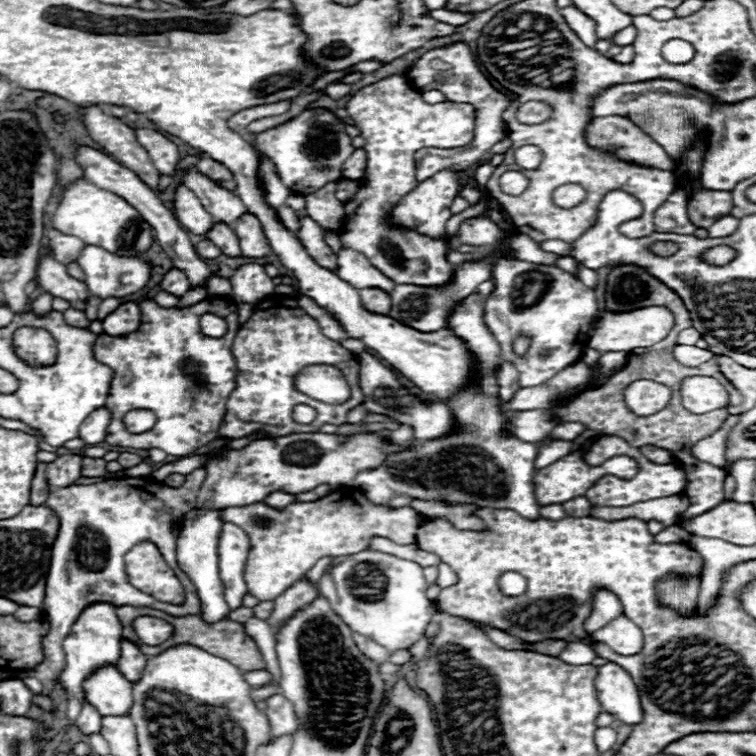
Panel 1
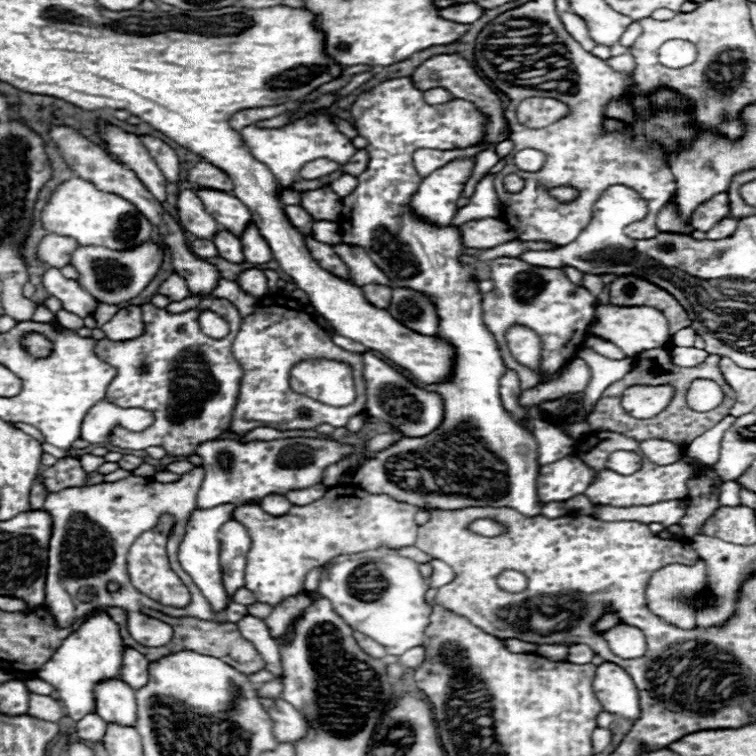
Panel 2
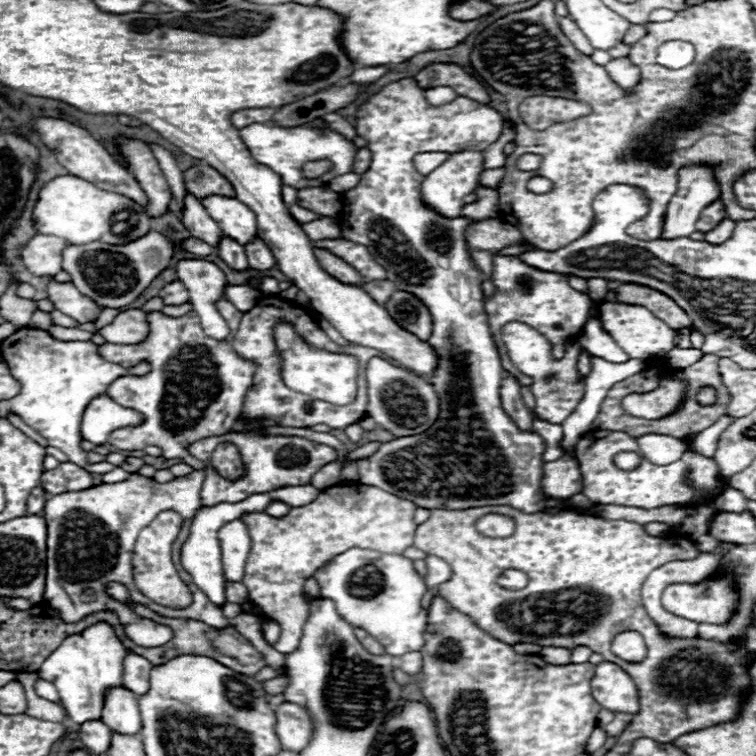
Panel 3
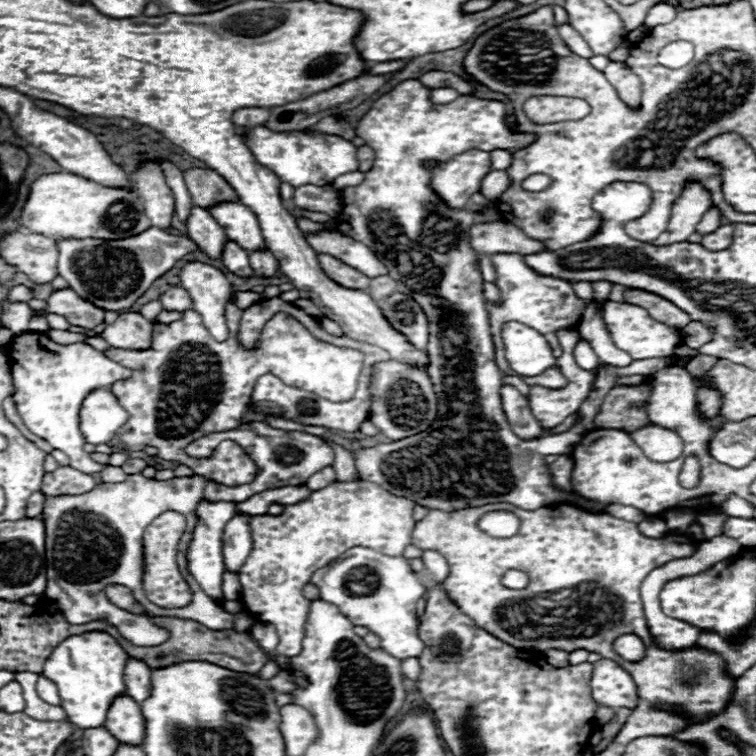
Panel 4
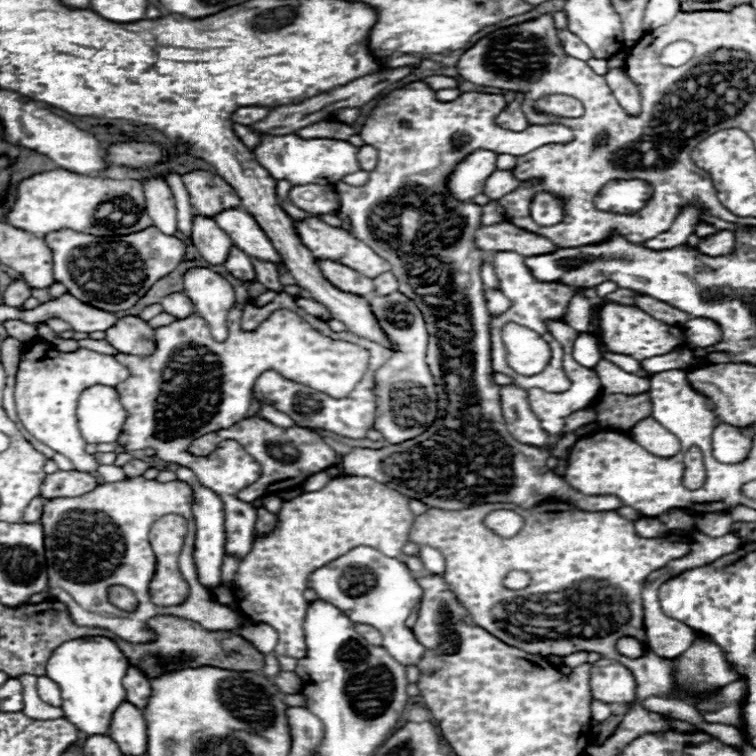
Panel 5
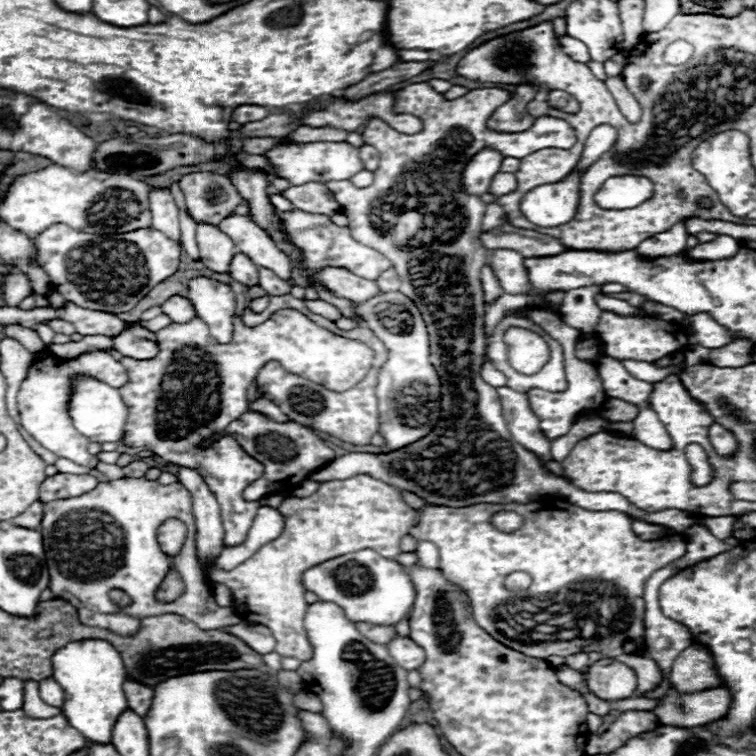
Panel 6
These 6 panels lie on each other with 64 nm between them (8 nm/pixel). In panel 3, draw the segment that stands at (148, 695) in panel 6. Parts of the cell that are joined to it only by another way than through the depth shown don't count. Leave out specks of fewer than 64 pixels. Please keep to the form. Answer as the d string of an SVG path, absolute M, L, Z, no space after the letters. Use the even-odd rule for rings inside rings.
M132 652L124 658L124 688L134 692L136 696L144 696L150 688L148 674L152 670L152 664L144 660L142 656L132 656Z

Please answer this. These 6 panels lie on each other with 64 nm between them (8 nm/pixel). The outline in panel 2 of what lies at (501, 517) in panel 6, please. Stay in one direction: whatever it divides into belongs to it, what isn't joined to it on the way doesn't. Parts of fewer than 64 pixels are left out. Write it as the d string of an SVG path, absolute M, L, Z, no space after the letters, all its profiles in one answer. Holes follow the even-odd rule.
M480 518L470 524L470 530L474 530L476 534L482 534L482 536L498 536L502 532L502 526L490 518Z

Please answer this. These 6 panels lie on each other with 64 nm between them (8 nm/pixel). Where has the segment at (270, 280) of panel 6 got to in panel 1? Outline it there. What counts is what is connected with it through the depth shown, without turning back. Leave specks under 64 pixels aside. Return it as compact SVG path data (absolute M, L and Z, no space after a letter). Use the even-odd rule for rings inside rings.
M246 214L232 228L240 240L240 250L246 258L266 258L268 254L272 254L272 248L264 238L262 226L256 216Z

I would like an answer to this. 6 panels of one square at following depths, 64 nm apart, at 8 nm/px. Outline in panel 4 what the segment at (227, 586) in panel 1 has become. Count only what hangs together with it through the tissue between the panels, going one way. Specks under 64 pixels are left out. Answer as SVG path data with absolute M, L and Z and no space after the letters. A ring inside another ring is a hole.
M236 514L224 528L224 566L238 572L252 550L250 514Z

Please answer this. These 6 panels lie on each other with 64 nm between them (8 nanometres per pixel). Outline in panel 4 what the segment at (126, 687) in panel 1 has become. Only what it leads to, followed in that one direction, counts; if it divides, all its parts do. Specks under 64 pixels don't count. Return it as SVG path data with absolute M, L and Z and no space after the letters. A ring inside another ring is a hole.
M120 696L120 700L112 704L112 712L108 712L108 724L104 726L122 744L130 744L130 746L144 744L146 728L144 728L140 704L128 700L126 696Z

